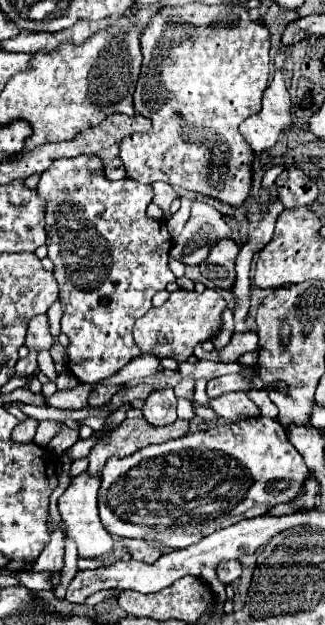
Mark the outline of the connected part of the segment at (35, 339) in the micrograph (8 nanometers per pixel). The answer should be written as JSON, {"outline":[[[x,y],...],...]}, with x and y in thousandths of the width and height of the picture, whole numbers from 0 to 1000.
{"outline":[[[120,502],[120,506],[102,506],[89,522],[83,522],[83,538],[77,538],[77,554],[89,560],[157,560],[169,541],[163,534],[151,531],[151,512],[138,502]]]}

